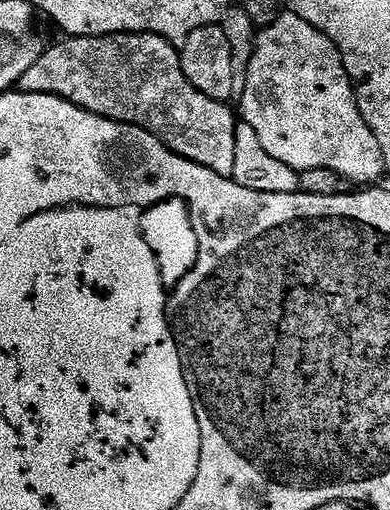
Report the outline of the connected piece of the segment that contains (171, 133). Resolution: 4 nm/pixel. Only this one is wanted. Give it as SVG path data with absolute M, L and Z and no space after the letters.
M128 31L118 35L79 35L76 37L65 37L62 40L62 43L57 43L54 47L53 44L46 46L45 50L37 56L35 65L31 65L31 69L27 69L27 72L24 73L18 83L18 88L24 94L58 95L61 99L74 103L76 107L82 107L85 111L95 113L104 119L113 119L117 123L139 126L144 131L149 131L152 135L157 136L169 150L176 153L179 157L190 159L192 163L203 165L220 175L232 176L235 169L235 129L239 122L238 116L235 114L234 108L233 111L229 108L230 104L228 102L212 99L203 93L199 93L199 89L195 89L195 85L191 85L191 81L187 81L187 73L183 73L183 65L181 64L181 52L174 44L168 43L162 35L152 35L149 31Z

